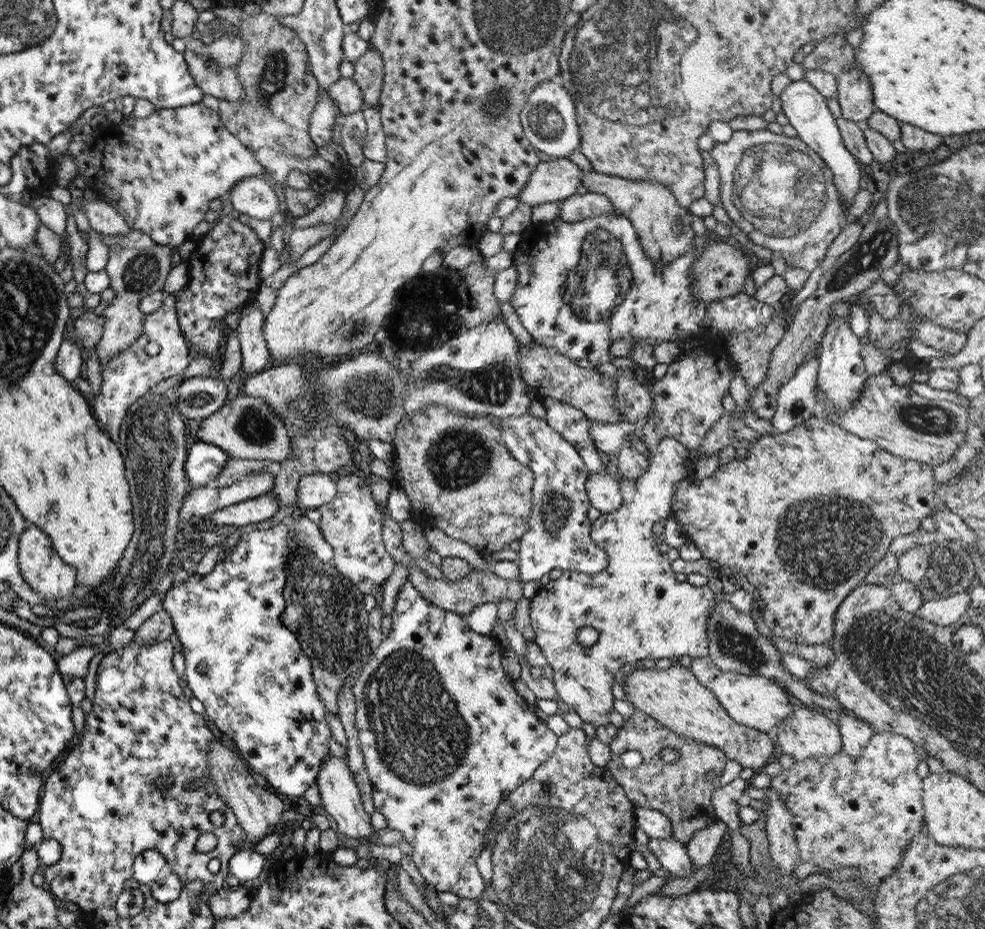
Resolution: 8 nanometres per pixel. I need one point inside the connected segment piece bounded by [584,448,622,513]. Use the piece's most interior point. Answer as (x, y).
(602, 490)

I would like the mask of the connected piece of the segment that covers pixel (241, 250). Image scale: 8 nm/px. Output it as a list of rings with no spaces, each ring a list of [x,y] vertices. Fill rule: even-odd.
[[[219,212],[213,223],[205,235],[194,239],[196,248],[184,260],[187,284],[174,295],[178,326],[191,354],[205,355],[218,349],[221,337],[225,338],[228,332],[226,327],[222,328],[221,318],[253,300],[261,283],[258,267],[265,247],[257,234],[228,213]]]

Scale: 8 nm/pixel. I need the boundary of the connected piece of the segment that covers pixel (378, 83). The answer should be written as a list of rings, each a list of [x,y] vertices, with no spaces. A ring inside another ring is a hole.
[[[368,44],[365,53],[354,63],[352,80],[360,88],[364,106],[378,108],[380,92],[383,82],[382,60],[374,46]]]

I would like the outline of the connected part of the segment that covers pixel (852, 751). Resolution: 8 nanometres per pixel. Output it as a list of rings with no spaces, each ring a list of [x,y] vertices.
[[[849,712],[837,714],[834,719],[838,726],[842,752],[849,757],[859,757],[869,743],[874,729]]]

